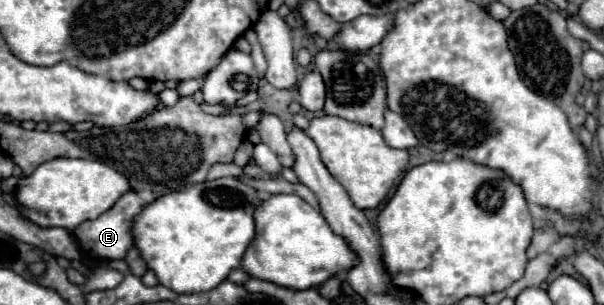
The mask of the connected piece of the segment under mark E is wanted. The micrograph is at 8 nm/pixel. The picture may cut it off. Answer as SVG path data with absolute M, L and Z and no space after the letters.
M126 192L108 212L104 212L102 216L98 216L96 220L88 220L82 222L78 228L74 228L74 236L80 242L82 250L94 254L100 260L116 260L116 258L124 258L128 248L132 246L132 236L130 236L130 222L132 218L142 210L146 202L142 198L138 198L136 192Z

